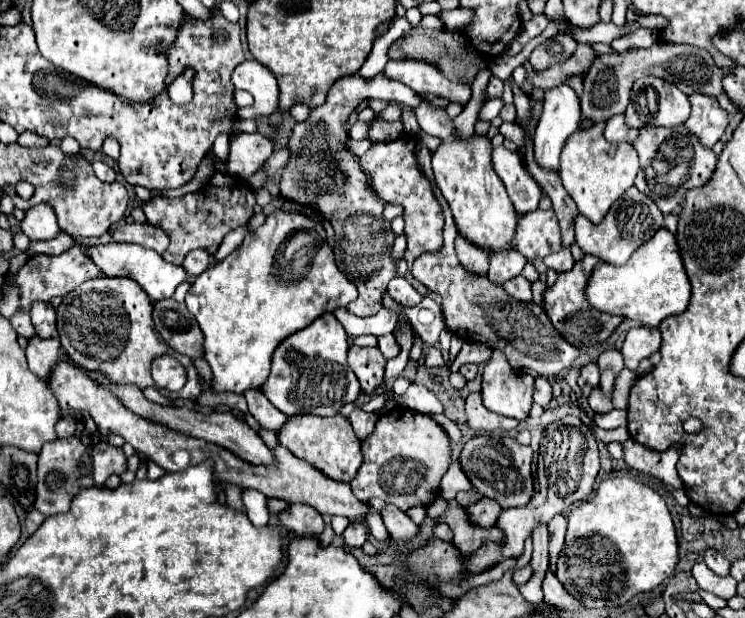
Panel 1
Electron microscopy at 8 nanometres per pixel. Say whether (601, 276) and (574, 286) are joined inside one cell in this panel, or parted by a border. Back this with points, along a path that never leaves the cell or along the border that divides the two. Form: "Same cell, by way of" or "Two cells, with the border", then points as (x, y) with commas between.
Two cells, with the border (599, 261), (588, 278), (588, 283), (584, 290), (586, 300), (597, 311), (623, 316), (625, 319)

